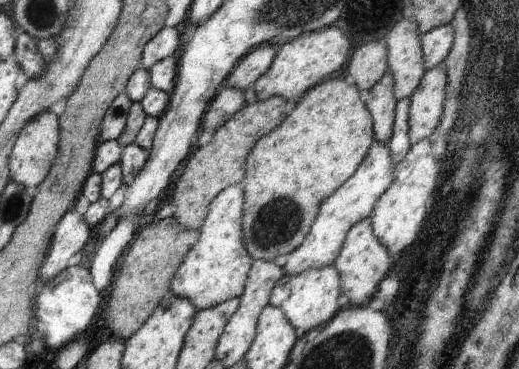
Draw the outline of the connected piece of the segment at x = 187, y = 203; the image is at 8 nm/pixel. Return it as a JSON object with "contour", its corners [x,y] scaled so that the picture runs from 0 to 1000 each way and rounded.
{"contour":[[[520,263],[514,274],[476,282],[410,360],[401,390],[376,409],[331,512],[329,550],[339,561],[333,588],[349,615],[356,623],[385,623],[408,545],[437,509],[466,496],[476,474],[478,420],[495,385],[549,328],[549,276],[549,266]]]}

